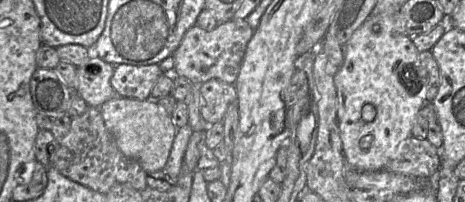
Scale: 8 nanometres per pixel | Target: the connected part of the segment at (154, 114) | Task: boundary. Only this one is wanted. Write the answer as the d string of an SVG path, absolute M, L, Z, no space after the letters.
M116 96L103 103L99 109L106 129L126 157L137 161L147 174L165 167L178 128L155 100Z

